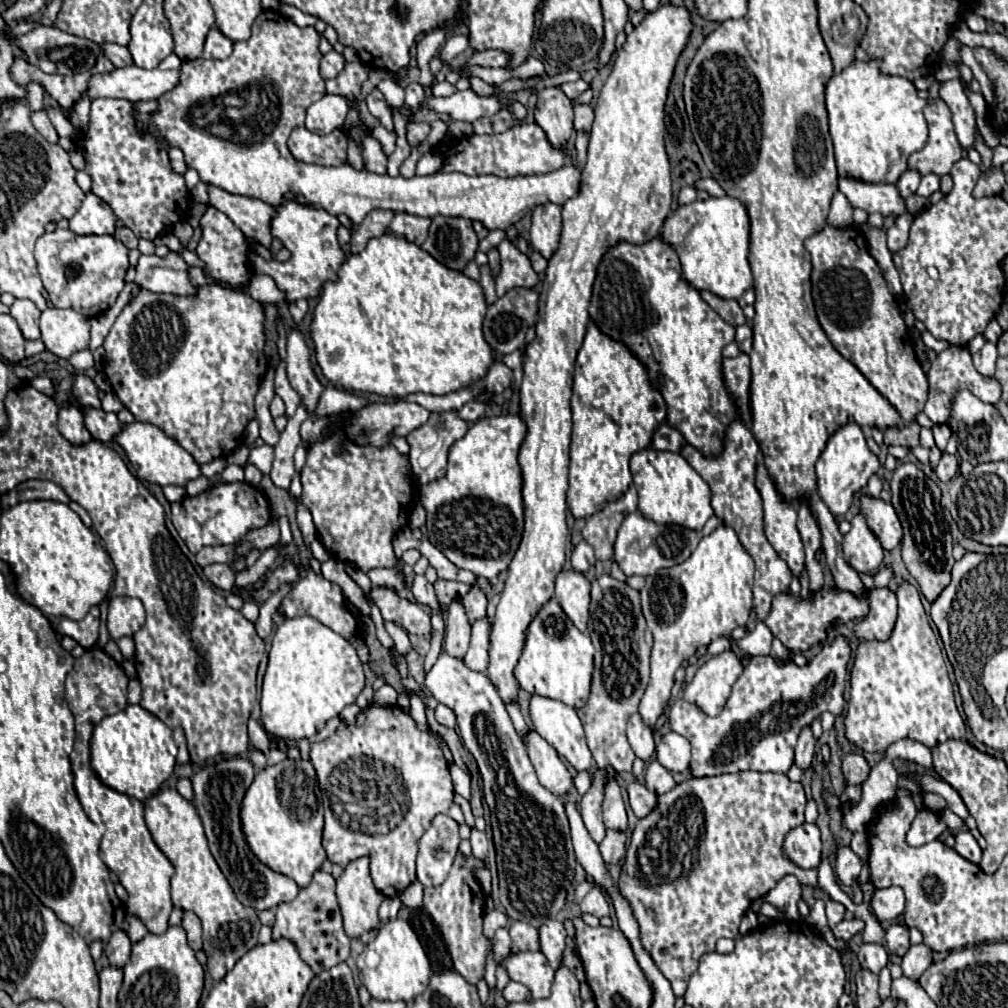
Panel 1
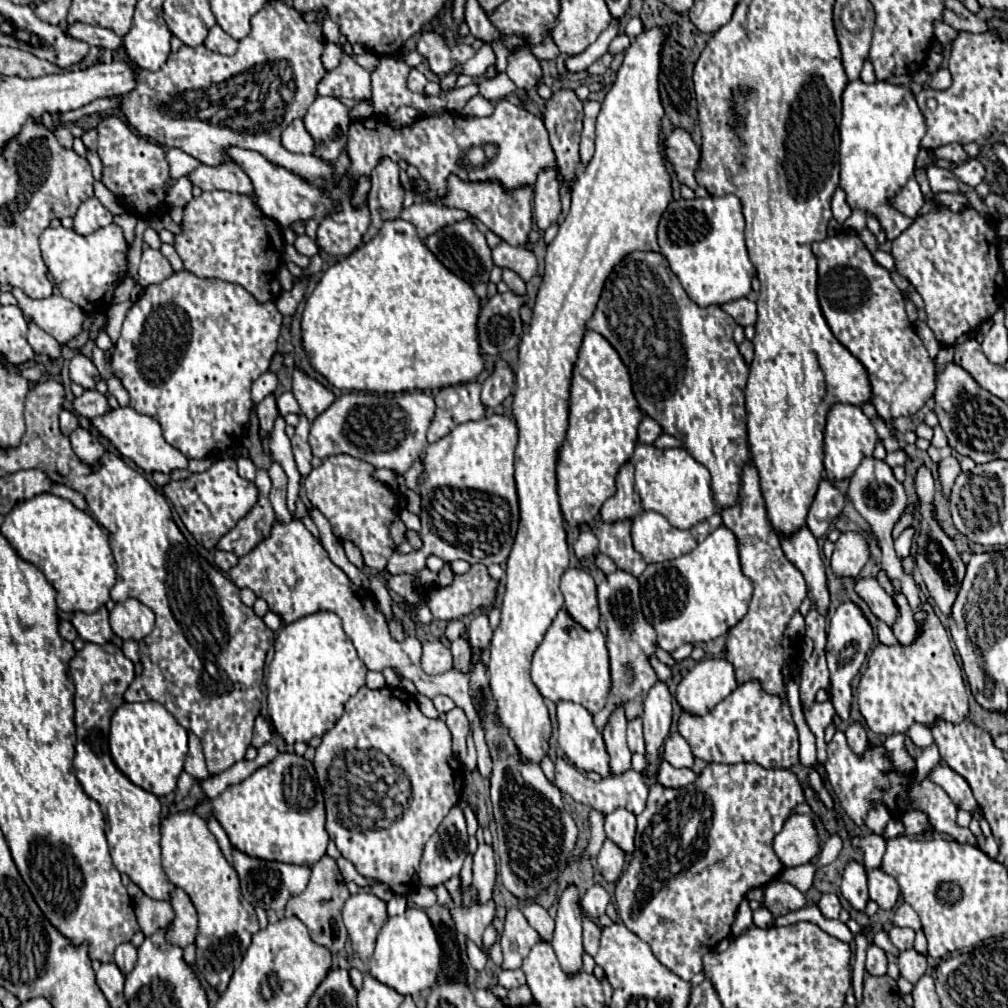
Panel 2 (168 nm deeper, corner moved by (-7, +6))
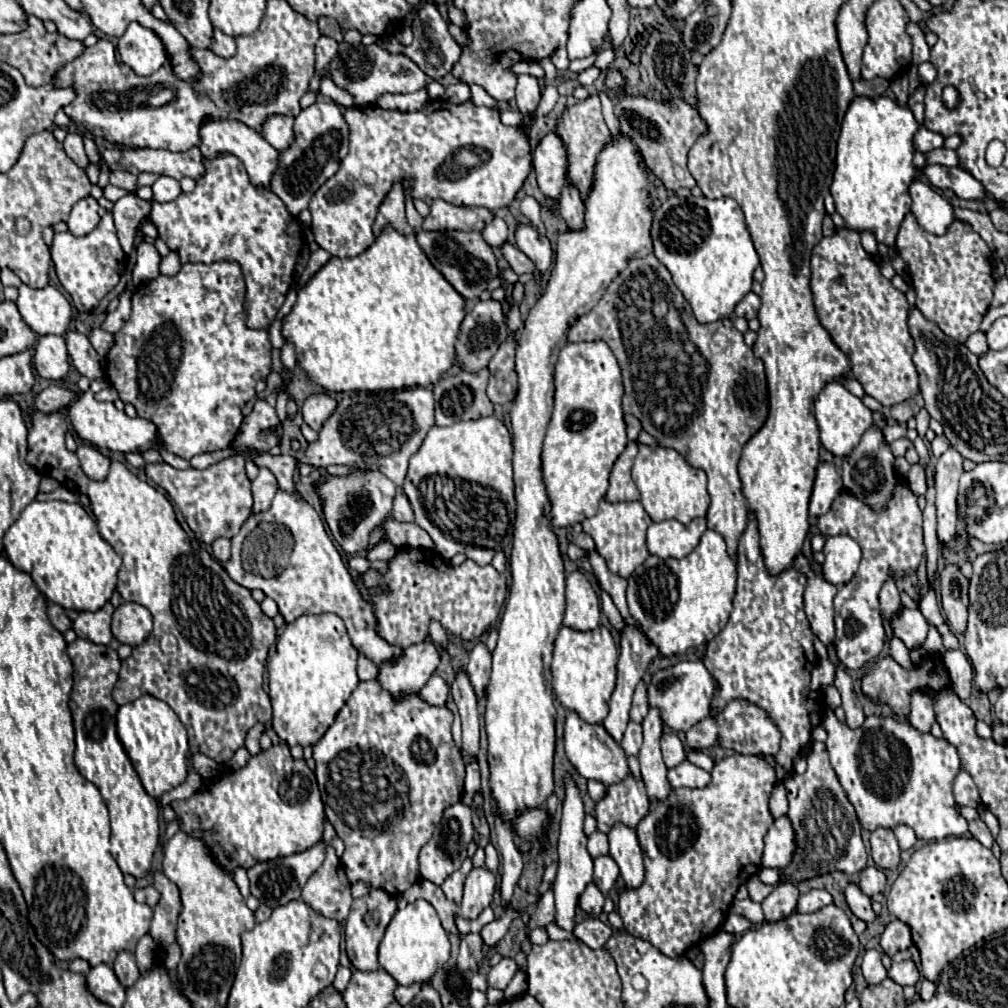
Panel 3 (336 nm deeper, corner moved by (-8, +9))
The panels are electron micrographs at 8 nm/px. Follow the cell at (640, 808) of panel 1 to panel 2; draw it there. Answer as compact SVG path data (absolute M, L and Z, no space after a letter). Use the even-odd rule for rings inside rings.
M556 759L556 787L564 793L568 793L574 801L590 805L592 809L608 815L612 813L616 807L624 807L628 811L632 811L634 815L642 813L646 807L646 797L648 797L648 785L642 777L642 773L636 773L632 769L620 773L620 775L612 775L608 779L602 779L600 783L590 781L586 775L582 775L572 763L568 763L566 759Z

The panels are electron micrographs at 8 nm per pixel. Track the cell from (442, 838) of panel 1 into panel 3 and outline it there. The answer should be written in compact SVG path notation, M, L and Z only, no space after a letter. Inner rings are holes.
M461 800L453 806L449 806L443 812L441 822L435 826L433 838L421 848L419 852L419 866L421 876L433 884L443 884L447 876L451 876L455 870L461 868L463 860L467 858L467 844L473 840L473 824L471 824L471 808L465 806Z

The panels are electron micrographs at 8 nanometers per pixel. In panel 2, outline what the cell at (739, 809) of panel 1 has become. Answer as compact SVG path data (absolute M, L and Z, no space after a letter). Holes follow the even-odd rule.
M710 763L700 777L696 779L696 783L688 785L688 787L680 787L680 789L668 789L660 783L654 783L650 787L650 795L648 795L648 803L646 809L636 817L638 819L638 829L636 829L636 849L630 857L628 869L622 873L620 881L616 883L616 911L622 919L622 923L634 933L638 935L642 941L646 941L652 947L654 957L666 965L672 973L676 973L680 979L690 981L692 975L696 975L698 971L702 971L702 957L704 953L712 951L722 939L726 939L732 931L732 923L736 917L736 909L740 905L740 901L744 899L744 895L754 889L754 887L764 887L766 883L774 881L780 871L782 871L782 863L776 859L774 851L772 851L772 839L776 837L776 833L780 833L780 827L784 825L784 819L788 819L788 815L792 815L794 805L804 801L804 791L798 783L798 777L790 771L790 769L764 769L758 763L736 763L736 765L724 765L724 763Z

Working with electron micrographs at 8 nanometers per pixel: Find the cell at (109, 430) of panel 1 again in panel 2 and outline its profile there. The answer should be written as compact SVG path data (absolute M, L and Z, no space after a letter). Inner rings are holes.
M84 391L80 397L74 397L72 401L72 409L82 415L82 417L96 417L96 415L104 415L110 411L110 405L108 405L108 399L98 393L98 391Z

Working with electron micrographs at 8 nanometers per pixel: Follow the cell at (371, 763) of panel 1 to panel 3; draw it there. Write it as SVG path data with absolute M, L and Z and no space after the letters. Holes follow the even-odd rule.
M377 680L371 682L359 682L359 686L355 688L355 692L351 694L351 698L345 702L345 706L341 708L341 712L337 714L335 722L331 724L331 728L325 732L325 736L313 746L313 758L317 762L315 774L317 774L317 782L319 782L319 790L321 790L321 798L323 804L331 810L325 810L327 820L333 824L337 836L345 842L345 854L343 854L343 866L347 872L349 882L359 882L365 880L369 882L373 888L381 888L391 896L399 896L405 890L409 890L417 880L419 880L419 850L429 842L429 838L433 836L433 828L435 824L441 820L443 810L451 804L455 804L457 800L461 800L461 792L463 792L463 778L465 778L465 766L463 766L463 758L461 752L457 750L457 746L453 744L451 738L451 724L453 724L453 712L447 708L437 708L431 706L427 702L423 702L419 696L415 694L401 694L401 696L393 696L391 692L385 692L385 688L381 688L381 684L377 684Z

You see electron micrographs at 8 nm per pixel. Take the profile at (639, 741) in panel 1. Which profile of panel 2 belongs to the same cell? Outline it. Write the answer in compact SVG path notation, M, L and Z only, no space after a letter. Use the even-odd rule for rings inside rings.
M632 719L628 723L628 747L632 753L644 751L644 737L642 737L642 719Z

